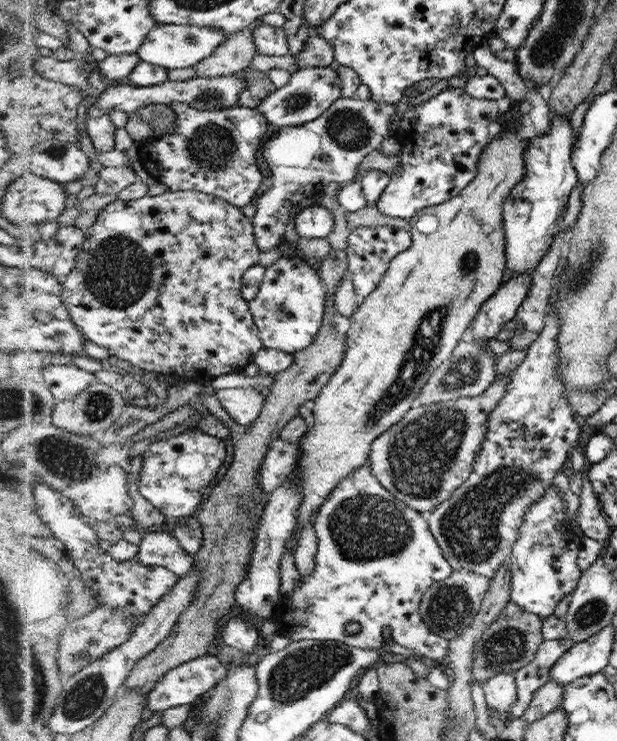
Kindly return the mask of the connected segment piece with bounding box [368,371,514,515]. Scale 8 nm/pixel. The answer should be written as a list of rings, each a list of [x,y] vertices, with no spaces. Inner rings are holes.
[[[514,372],[498,375],[497,380],[494,380],[492,384],[486,389],[484,394],[480,394],[478,397],[474,398],[458,398],[458,400],[434,403],[433,405],[420,405],[413,406],[409,409],[409,412],[397,422],[396,425],[392,426],[390,430],[382,433],[376,441],[373,442],[372,452],[369,453],[369,458],[371,461],[371,470],[374,475],[379,479],[379,481],[388,488],[400,502],[407,504],[410,508],[417,510],[425,515],[432,512],[437,508],[441,502],[448,501],[450,497],[453,496],[453,492],[460,488],[469,478],[469,474],[473,472],[473,464],[477,458],[477,454],[481,452],[481,446],[485,442],[486,433],[489,432],[489,417],[492,416],[493,411],[500,404],[499,401],[502,397],[508,393],[509,382],[512,380],[512,375]]]

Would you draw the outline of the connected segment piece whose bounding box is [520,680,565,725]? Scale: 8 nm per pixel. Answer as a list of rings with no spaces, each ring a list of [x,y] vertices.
[[[549,680],[534,693],[526,710],[521,714],[521,719],[529,725],[554,712],[561,706],[564,692],[561,682]]]

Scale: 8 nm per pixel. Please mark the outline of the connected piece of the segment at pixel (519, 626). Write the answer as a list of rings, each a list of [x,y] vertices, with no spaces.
[[[508,603],[504,611],[484,630],[478,640],[474,660],[472,660],[471,679],[480,683],[498,673],[515,674],[519,669],[529,665],[536,657],[538,647],[544,642],[542,637],[543,620],[538,614],[522,611],[516,603]]]

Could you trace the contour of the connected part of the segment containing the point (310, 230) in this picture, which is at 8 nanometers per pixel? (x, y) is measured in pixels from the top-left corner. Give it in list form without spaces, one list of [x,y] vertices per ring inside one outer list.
[[[314,203],[297,214],[295,227],[302,238],[325,238],[334,226],[334,215],[322,205]]]

